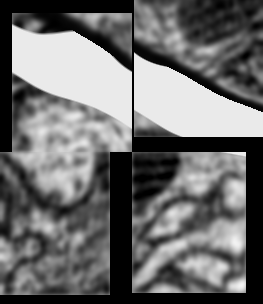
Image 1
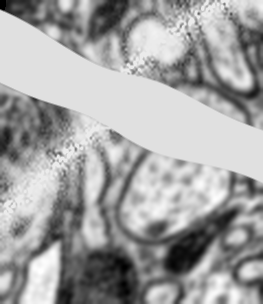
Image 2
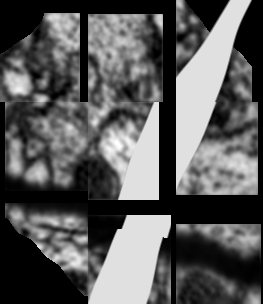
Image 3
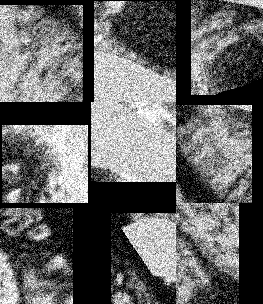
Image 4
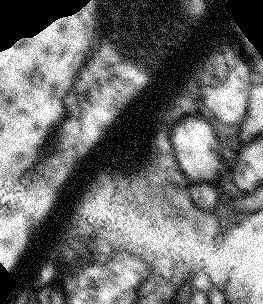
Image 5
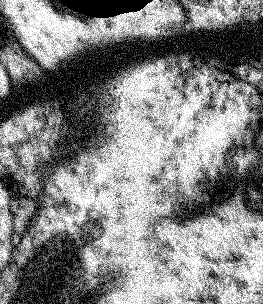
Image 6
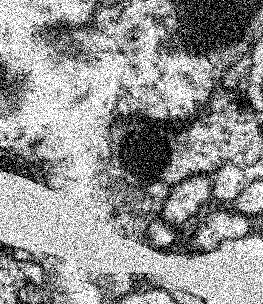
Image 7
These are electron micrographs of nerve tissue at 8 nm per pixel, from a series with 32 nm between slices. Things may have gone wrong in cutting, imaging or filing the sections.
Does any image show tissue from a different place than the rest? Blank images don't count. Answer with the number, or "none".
2

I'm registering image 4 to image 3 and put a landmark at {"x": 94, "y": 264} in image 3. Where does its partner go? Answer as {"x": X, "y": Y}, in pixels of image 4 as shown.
{"x": 207, "y": 28}

